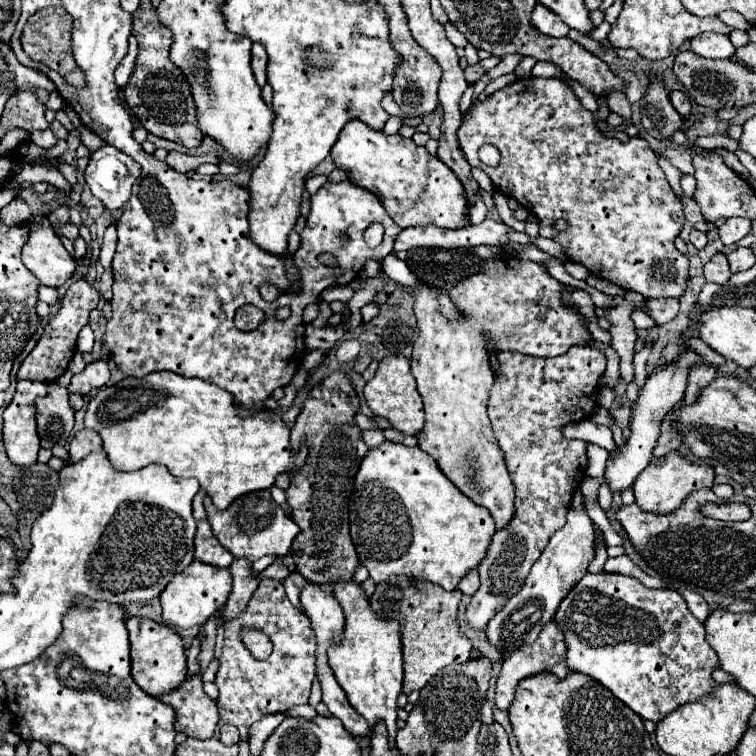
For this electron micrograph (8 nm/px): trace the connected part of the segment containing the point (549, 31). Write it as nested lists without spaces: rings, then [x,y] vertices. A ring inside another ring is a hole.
[[[536,4],[532,14],[530,14],[530,24],[544,36],[568,36],[568,26],[564,26],[564,22],[560,22],[560,18],[556,18],[550,10],[544,10],[544,6]]]

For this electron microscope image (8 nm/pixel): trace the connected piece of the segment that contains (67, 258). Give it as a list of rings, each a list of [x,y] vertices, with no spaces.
[[[32,216],[28,226],[32,226],[32,234],[22,250],[24,266],[40,280],[40,284],[52,288],[64,286],[76,270],[74,258],[64,250],[46,218]]]

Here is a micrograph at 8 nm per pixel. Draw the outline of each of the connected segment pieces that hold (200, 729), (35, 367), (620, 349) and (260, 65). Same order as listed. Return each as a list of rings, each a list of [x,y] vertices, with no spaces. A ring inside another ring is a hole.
[[[202,674],[190,676],[178,690],[160,696],[164,704],[170,704],[176,714],[176,730],[188,738],[206,740],[212,738],[218,724],[218,706],[202,690]]]
[[[84,278],[82,280],[76,280],[68,288],[66,296],[62,298],[62,304],[60,304],[58,314],[46,326],[46,330],[44,330],[42,338],[38,340],[36,348],[22,362],[22,366],[18,370],[18,378],[22,378],[22,380],[36,380],[36,382],[48,384],[48,382],[54,382],[58,376],[62,376],[64,370],[68,368],[72,356],[74,356],[78,332],[88,324],[88,314],[92,312],[92,308],[98,308],[98,302],[100,302],[98,290],[92,288]]]
[[[624,292],[624,302],[616,308],[606,310],[606,318],[612,322],[610,334],[612,334],[612,348],[620,356],[620,378],[630,384],[634,380],[634,366],[632,366],[632,356],[634,356],[634,324],[630,320],[630,314],[634,308],[640,308],[646,300],[636,294],[636,292]]]
[[[252,44],[252,70],[254,70],[256,82],[260,86],[266,84],[266,62],[268,62],[268,54],[266,54],[264,46]]]

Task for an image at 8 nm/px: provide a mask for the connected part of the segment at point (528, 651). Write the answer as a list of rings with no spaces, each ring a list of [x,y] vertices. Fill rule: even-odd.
[[[554,620],[546,622],[540,636],[532,642],[532,644],[526,644],[522,648],[518,648],[516,652],[512,652],[504,664],[502,664],[502,672],[500,672],[500,678],[498,678],[498,688],[496,688],[496,698],[494,698],[494,704],[498,710],[504,710],[508,712],[512,700],[514,700],[514,688],[516,688],[516,682],[526,678],[526,676],[532,676],[532,674],[540,674],[540,672],[552,672],[556,674],[560,680],[568,674],[568,666],[566,666],[566,644],[564,644],[564,634],[562,630],[556,626]]]

